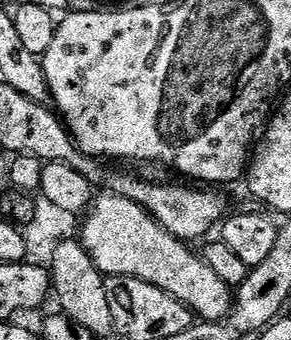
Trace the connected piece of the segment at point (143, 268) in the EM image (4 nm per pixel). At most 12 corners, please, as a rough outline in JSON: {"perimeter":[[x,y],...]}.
{"perimeter":[[96,196],[81,240],[99,272],[136,277],[200,322],[233,289],[137,203]]}

